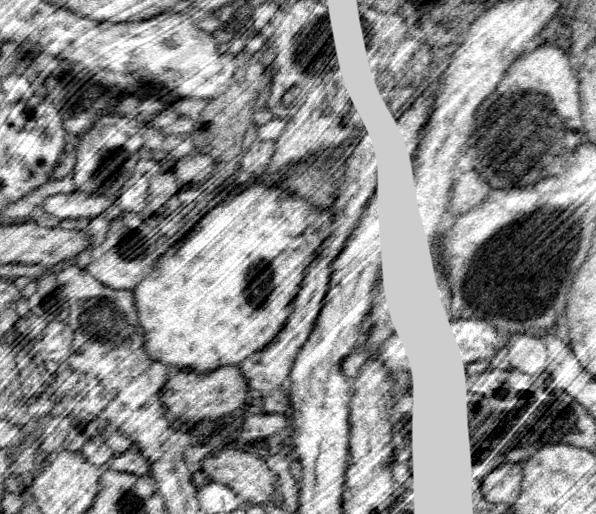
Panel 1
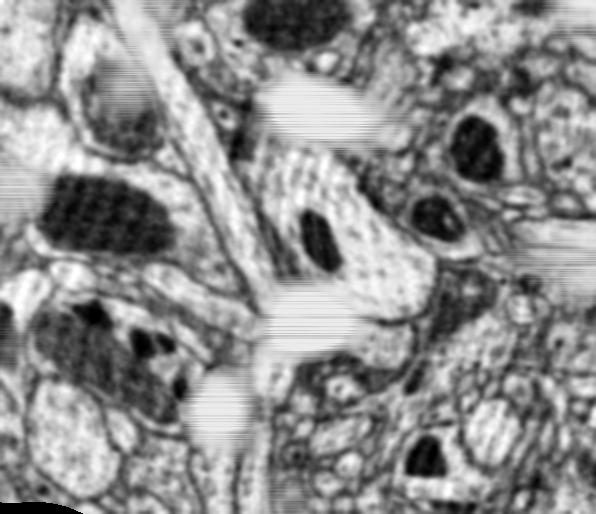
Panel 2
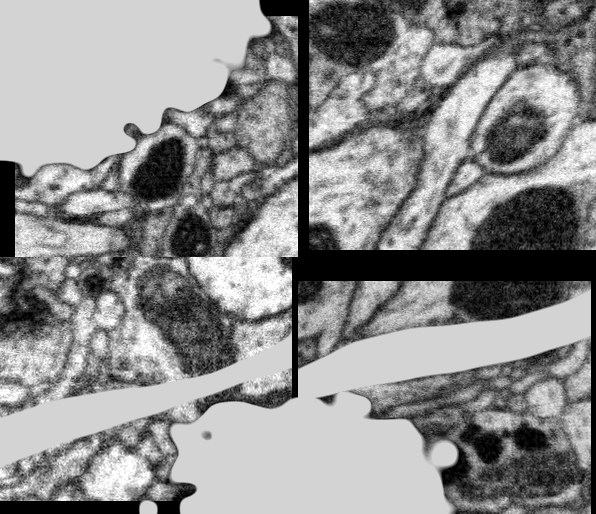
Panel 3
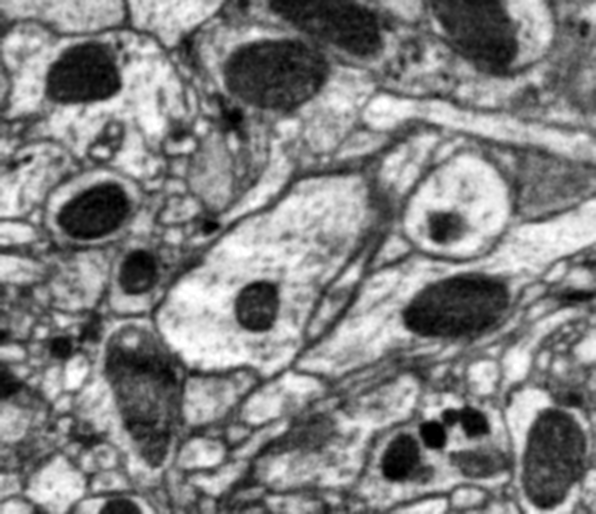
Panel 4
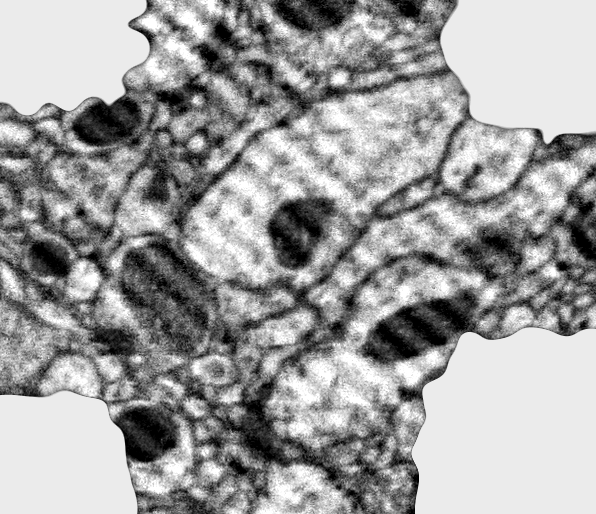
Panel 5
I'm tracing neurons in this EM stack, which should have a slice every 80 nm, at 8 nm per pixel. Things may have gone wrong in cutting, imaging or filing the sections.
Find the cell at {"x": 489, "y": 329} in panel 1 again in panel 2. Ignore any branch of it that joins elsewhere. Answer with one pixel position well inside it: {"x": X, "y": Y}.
{"x": 171, "y": 282}

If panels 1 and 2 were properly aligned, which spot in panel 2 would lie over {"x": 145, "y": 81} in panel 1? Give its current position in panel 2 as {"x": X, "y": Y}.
{"x": 472, "y": 48}

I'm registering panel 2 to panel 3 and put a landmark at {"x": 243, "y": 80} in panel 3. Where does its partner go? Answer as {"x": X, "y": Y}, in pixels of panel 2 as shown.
{"x": 426, "y": 50}

